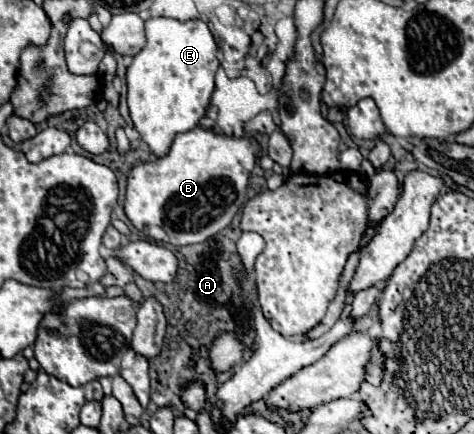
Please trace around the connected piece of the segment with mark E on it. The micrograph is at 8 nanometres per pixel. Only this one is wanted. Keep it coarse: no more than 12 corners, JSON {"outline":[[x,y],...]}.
{"outline":[[203,19],[145,21],[129,113],[155,157],[205,115],[219,67]]}

